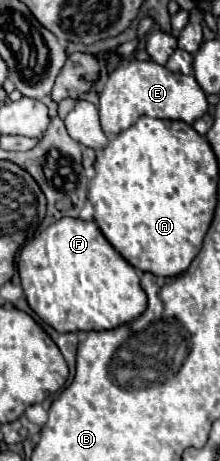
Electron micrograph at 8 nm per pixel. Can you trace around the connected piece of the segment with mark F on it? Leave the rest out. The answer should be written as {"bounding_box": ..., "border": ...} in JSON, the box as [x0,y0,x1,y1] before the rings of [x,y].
{"bounding_box":[17,217,147,333],"border":[[[73,217],[55,221],[21,249],[17,269],[29,307],[59,333],[115,329],[131,323],[147,309],[147,295],[139,285],[137,271],[111,247],[95,221],[81,221]]]}

